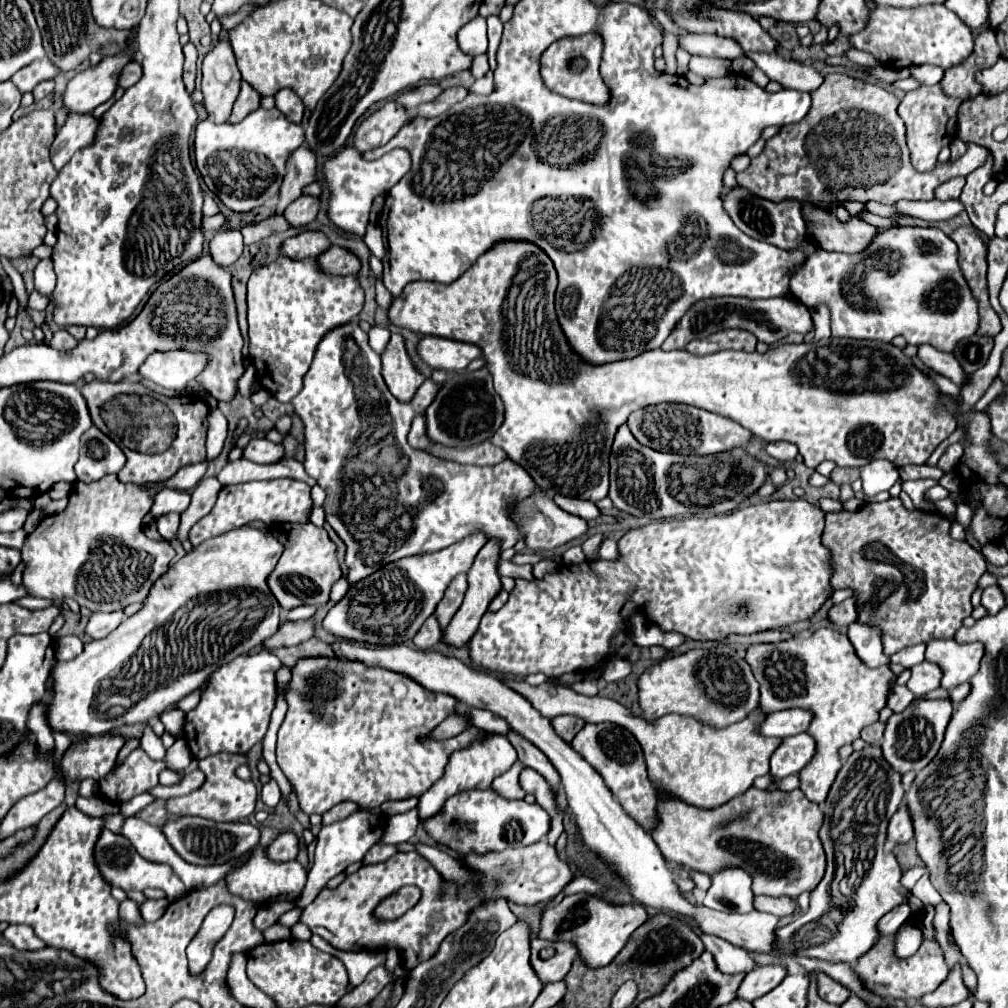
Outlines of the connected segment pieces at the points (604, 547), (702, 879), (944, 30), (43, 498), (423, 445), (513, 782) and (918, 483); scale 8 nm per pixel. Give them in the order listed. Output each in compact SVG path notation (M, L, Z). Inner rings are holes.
M605 538L597 550L597 560L615 560L615 558L619 558L617 542L611 538Z
M685 868L685 870L689 872L689 878L695 882L695 890L697 892L707 892L707 888L711 886L709 876L703 874L703 872L697 872L697 870L689 870L689 868Z
M943 4L917 6L909 10L899 10L893 6L877 6L871 12L867 28L859 34L853 34L849 42L853 48L871 52L881 64L897 70L921 64L933 64L947 70L951 66L957 66L973 52L971 30Z
M41 494L37 500L35 500L35 508L45 508L47 514L59 514L67 508L67 498L61 498L61 500L49 500L47 494Z
M425 414L415 416L415 420L411 422L411 430L409 430L409 446L413 446L415 450L427 450L433 440L429 440L429 436L425 436Z
M517 760L507 772L503 772L501 776L497 776L493 780L493 788L497 788L497 792L509 800L517 800L517 798L523 798L523 790L521 790L521 784L519 784L519 774L525 766Z
M927 478L927 480L911 480L911 482L905 482L905 484L903 484L903 490L911 496L915 508L919 508L919 510L927 510L927 508L929 508L929 510L935 510L933 504L927 504L927 502L923 500L925 490L933 488L935 484L937 484L937 480L931 480L931 478Z

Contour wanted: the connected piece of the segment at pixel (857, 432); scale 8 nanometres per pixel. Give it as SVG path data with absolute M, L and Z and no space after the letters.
M501 242L495 248L491 248L489 252L485 252L485 256L481 256L477 260L477 264L473 268L469 268L469 272L465 272L453 284L439 284L439 282L413 282L413 284L409 284L403 290L403 294L393 300L393 304L387 312L389 320L401 328L409 328L409 330L419 332L419 334L431 334L431 336L451 338L451 340L459 340L459 342L469 342L469 344L477 344L481 348L481 354L485 358L485 366L493 376L493 386L495 386L497 394L503 396L503 402L505 402L505 422L495 432L491 442L495 442L499 448L503 448L507 452L507 456L511 460L515 460L515 464L521 464L529 472L529 476L533 476L535 484L539 488L545 488L551 496L553 494L565 494L565 496L583 498L583 500L591 500L591 502L605 498L609 492L609 454L611 454L611 444L613 444L613 436L617 434L617 428L627 422L627 418L633 410L645 408L651 404L659 404L659 402L679 402L679 404L689 404L689 406L697 406L697 408L721 414L721 416L731 418L737 424L745 426L751 434L755 434L757 438L761 438L765 442L771 442L771 440L791 442L799 448L799 452L805 460L805 466L809 466L809 468L817 468L823 460L833 460L841 468L863 468L869 462L879 460L879 458L893 462L897 468L907 466L907 464L925 464L927 458L933 454L933 450L945 438L949 438L957 428L957 420L955 420L953 412L949 412L949 408L945 404L941 404L939 390L937 390L935 382L931 380L931 376L927 372L919 370L913 364L913 360L901 352L901 348L895 348L893 344L885 344L885 342L873 342L873 340L837 342L839 346L835 344L833 350L827 350L827 354L821 354L821 358L815 362L813 360L809 362L810 343L803 342L803 344L781 344L781 346L771 348L767 354L723 350L723 352L715 352L709 356L695 356L695 354L689 354L685 350L673 350L673 352L649 350L649 352L643 352L641 356L637 356L633 360L619 360L619 362L609 362L609 364L599 364L599 366L587 364L569 348L569 342L565 340L565 334L561 332L561 326L559 326L559 320L555 314L555 304L553 304L555 288L557 288L557 272L555 272L553 262L549 260L549 256L543 250L539 250L535 244L529 244L529 242Z

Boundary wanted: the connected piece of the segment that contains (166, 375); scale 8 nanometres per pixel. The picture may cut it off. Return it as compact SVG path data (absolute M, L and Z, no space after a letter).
M153 352L141 364L139 374L163 388L183 390L187 382L195 380L199 372L205 370L205 364L209 364L209 360L203 352Z

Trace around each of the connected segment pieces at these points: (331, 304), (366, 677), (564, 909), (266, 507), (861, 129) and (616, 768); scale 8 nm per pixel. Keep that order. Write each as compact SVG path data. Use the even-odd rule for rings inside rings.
M280 256L271 264L255 268L247 284L247 322L249 322L249 358L257 370L257 382L261 388L279 402L291 402L303 388L303 376L307 374L311 360L325 332L339 328L353 320L363 308L365 296L357 276L331 276L319 270L317 258L291 260Z
M303 658L291 670L293 680L285 692L289 710L279 728L277 764L297 792L305 814L323 814L339 802L351 800L365 810L373 810L387 800L407 800L427 792L443 776L445 764L455 750L467 748L485 732L467 728L449 740L421 742L441 720L455 712L455 698L429 692L407 676L383 668L369 668L345 658Z
M571 894L565 896L559 904L545 910L541 920L539 938L545 940L569 940L577 944L579 956L591 966L607 966L627 944L629 936L647 920L643 904L611 904L593 894Z
M265 480L265 482L247 482L247 484L231 484L223 486L213 510L201 518L189 532L193 546L201 542L229 532L233 528L241 528L253 520L261 520L267 526L279 522L309 522L307 514L311 510L311 488L299 480Z
M827 74L825 82L809 94L813 104L805 120L783 126L775 138L767 140L763 154L759 158L753 158L751 166L745 172L737 174L737 182L743 188L749 188L753 196L761 196L763 200L773 202L797 200L801 206L809 202L825 210L835 210L843 202L865 204L875 200L881 204L897 204L899 200L933 200L937 186L957 176L966 177L975 168L979 168L987 158L985 148L971 144L967 148L967 154L963 154L961 158L943 164L937 162L937 166L931 172L917 172L911 164L905 140L905 124L897 114L897 106L901 100L893 92L845 74Z
M587 724L571 742L571 746L603 776L605 784L613 792L613 796L621 802L621 806L635 818L647 832L655 826L655 806L657 796L651 780L647 778L647 766L643 760L643 752L633 734L617 724Z

